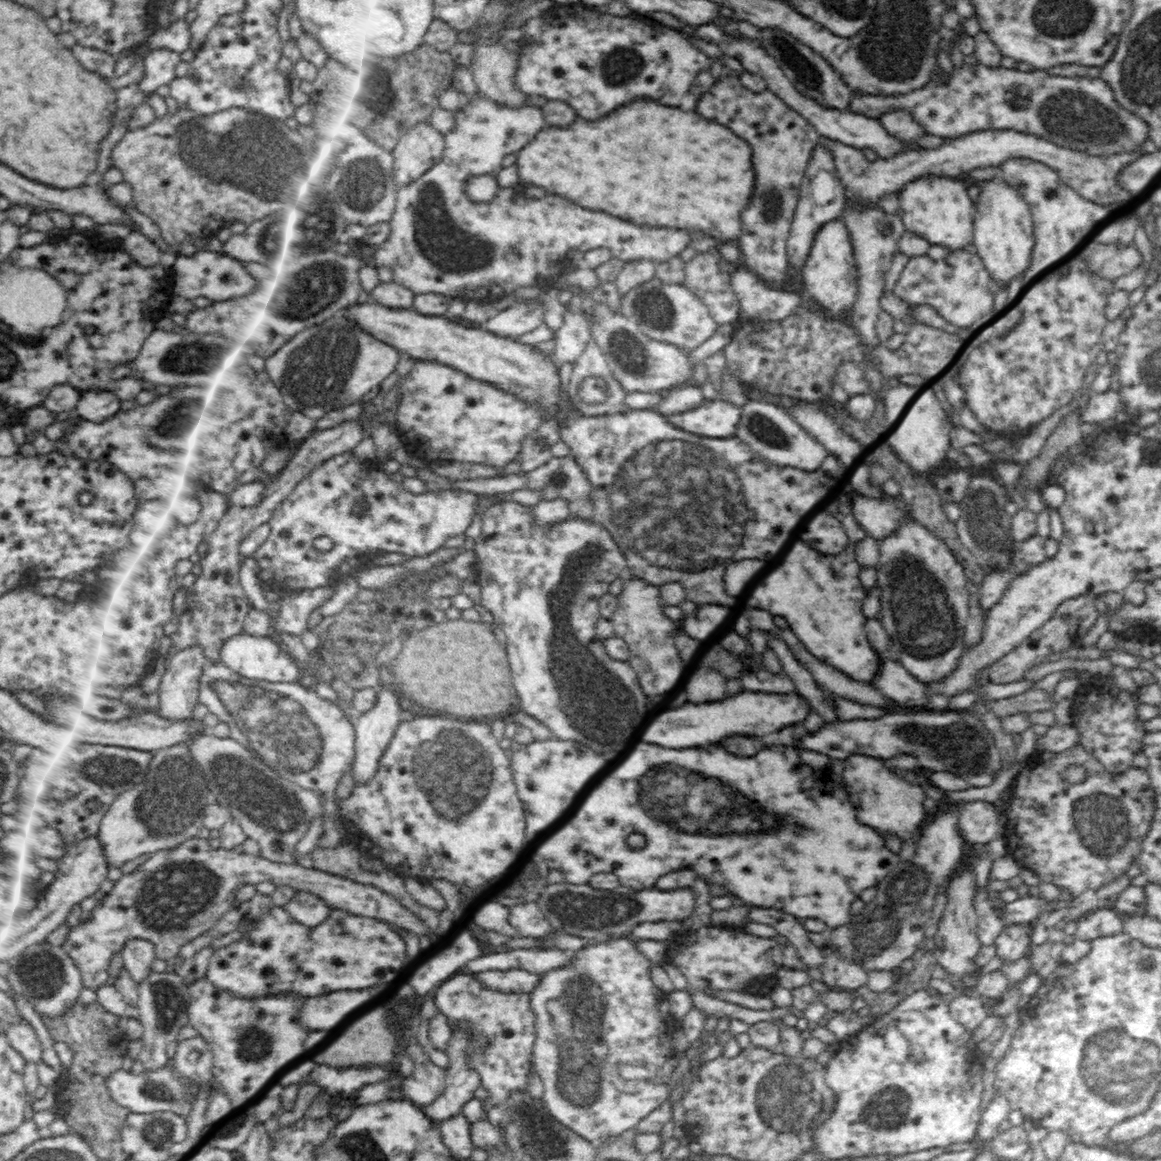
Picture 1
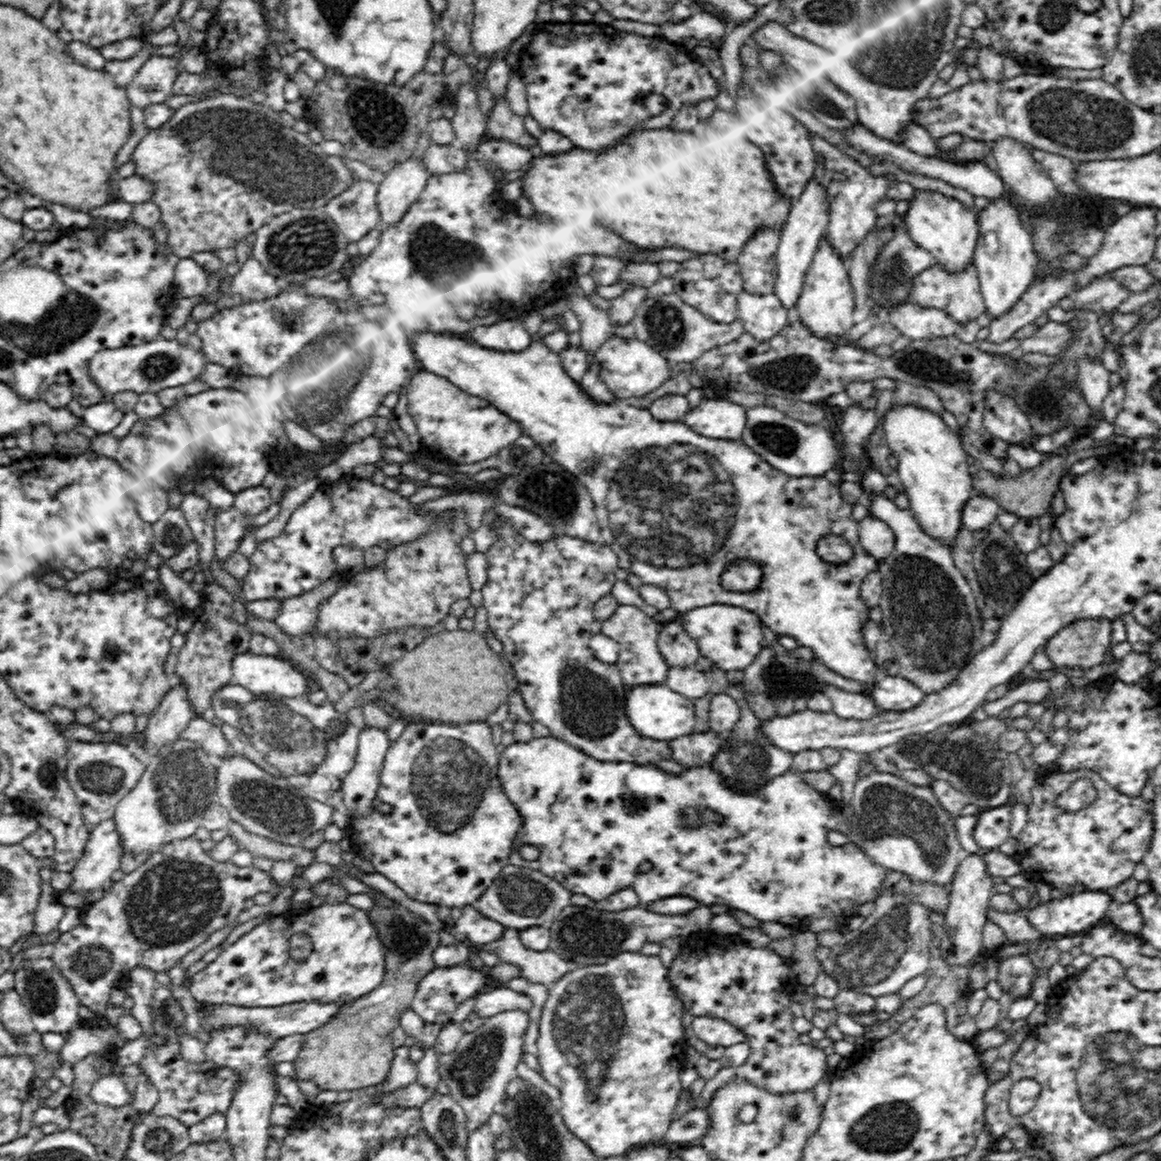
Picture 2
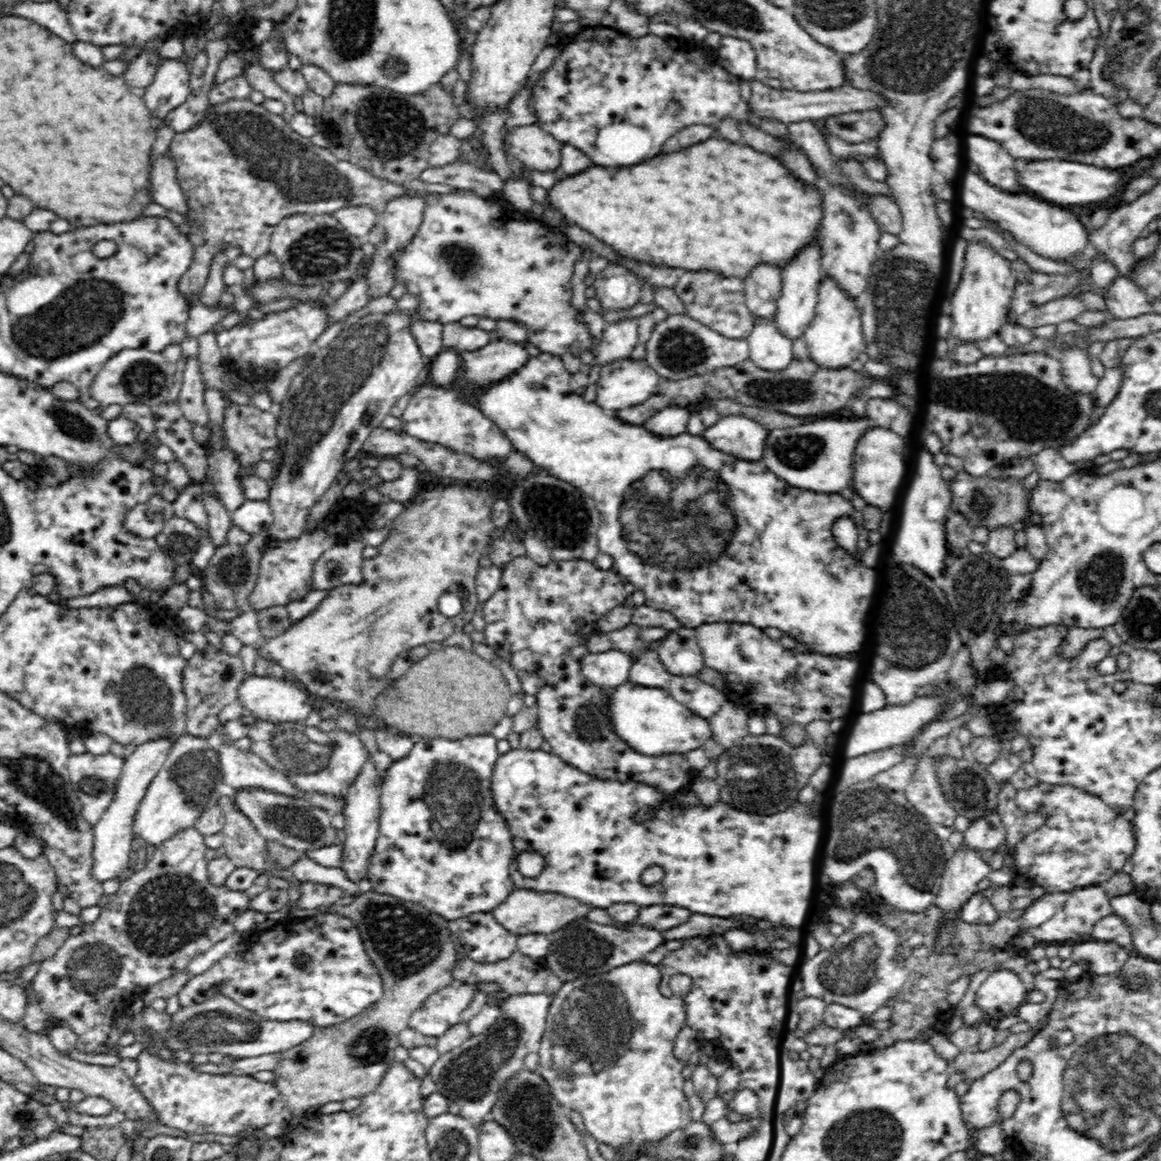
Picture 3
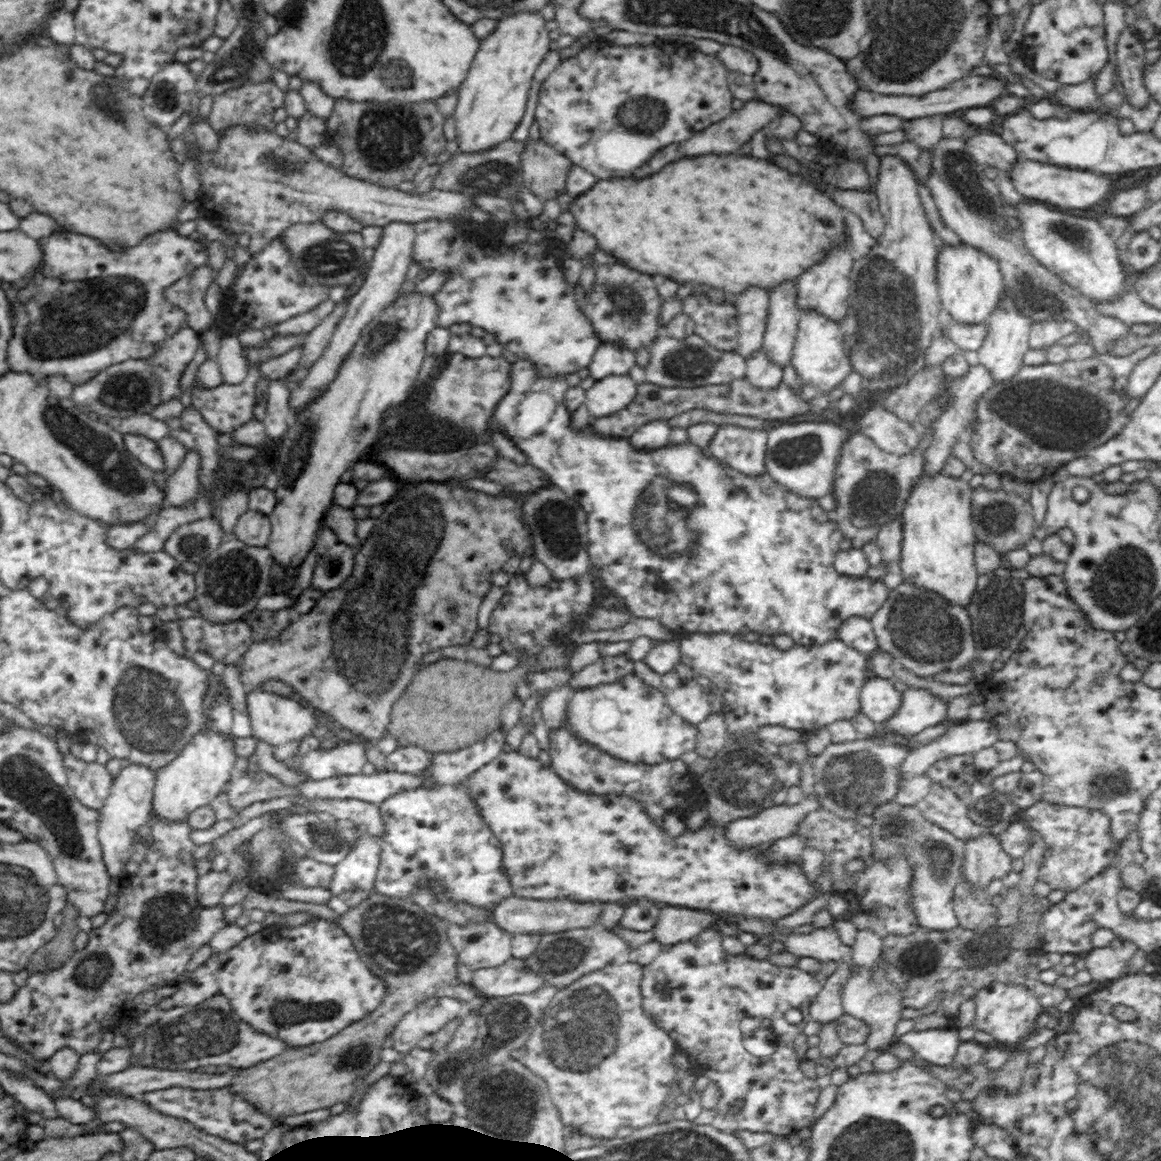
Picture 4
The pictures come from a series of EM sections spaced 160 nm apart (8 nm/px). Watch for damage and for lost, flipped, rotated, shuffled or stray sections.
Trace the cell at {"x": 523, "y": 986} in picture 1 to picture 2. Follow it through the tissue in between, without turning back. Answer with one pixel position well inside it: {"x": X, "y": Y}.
{"x": 499, "y": 1000}

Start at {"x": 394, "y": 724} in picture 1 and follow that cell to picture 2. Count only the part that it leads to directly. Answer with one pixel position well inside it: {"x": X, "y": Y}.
{"x": 360, "y": 788}

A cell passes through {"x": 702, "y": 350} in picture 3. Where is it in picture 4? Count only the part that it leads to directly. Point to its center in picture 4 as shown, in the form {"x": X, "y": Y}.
{"x": 674, "y": 363}

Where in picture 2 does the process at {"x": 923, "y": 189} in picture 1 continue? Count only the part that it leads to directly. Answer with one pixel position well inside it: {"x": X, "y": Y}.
{"x": 949, "y": 230}

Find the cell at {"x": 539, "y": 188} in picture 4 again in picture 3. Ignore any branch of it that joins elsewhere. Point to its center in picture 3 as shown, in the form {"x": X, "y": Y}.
{"x": 534, "y": 147}

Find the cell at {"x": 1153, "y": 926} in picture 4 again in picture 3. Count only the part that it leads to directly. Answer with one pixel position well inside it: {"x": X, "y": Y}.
{"x": 1064, "y": 918}

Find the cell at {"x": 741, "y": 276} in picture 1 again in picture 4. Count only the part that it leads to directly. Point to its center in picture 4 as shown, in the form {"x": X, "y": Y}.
{"x": 762, "y": 374}

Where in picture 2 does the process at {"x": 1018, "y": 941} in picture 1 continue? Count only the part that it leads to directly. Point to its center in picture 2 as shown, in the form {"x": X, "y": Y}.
{"x": 1015, "y": 976}

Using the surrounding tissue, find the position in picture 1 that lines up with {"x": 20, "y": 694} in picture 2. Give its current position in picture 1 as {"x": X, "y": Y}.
{"x": 15, "y": 708}

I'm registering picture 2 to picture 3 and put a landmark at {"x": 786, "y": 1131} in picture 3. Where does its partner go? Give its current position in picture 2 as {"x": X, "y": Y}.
{"x": 803, "y": 1129}

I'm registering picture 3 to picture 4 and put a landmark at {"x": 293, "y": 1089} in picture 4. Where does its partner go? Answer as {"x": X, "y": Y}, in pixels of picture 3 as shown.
{"x": 298, "y": 1090}

